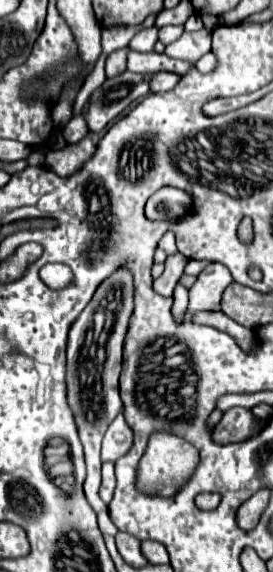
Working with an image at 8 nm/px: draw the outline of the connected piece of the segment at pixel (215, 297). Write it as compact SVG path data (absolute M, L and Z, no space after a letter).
M208 264L190 288L190 304L184 314L184 322L192 322L192 316L202 310L220 310L222 292L232 284L232 274L226 266Z

